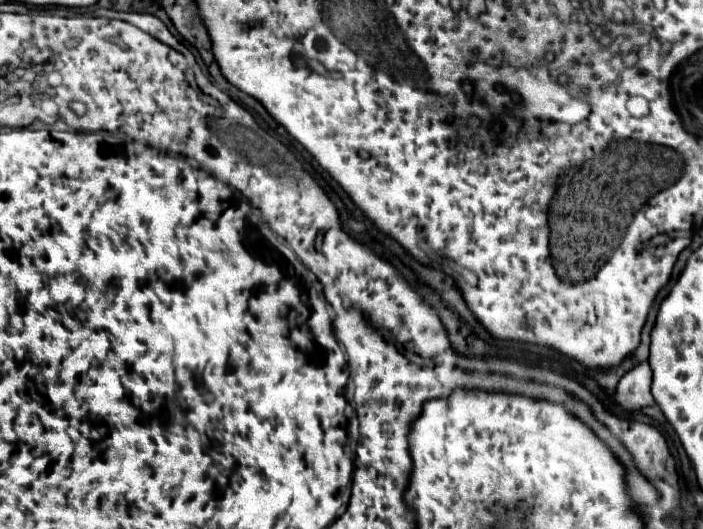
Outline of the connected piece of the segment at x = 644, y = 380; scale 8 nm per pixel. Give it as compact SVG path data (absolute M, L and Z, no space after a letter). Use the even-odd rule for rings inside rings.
M642 362L622 376L614 398L628 412L652 406L654 398L650 394L650 384L652 384L652 370L648 362Z

